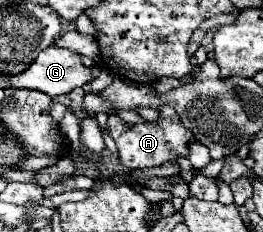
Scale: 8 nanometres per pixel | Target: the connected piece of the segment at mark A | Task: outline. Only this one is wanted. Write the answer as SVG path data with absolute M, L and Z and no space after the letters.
M162 107L160 109L160 119L156 123L128 125L118 115L110 115L108 117L108 135L118 145L120 163L124 163L130 169L144 169L144 167L162 165L166 161L176 161L178 155L186 157L188 155L186 145L190 141L194 141L194 135L180 123L180 119L178 119L178 115L172 107Z

